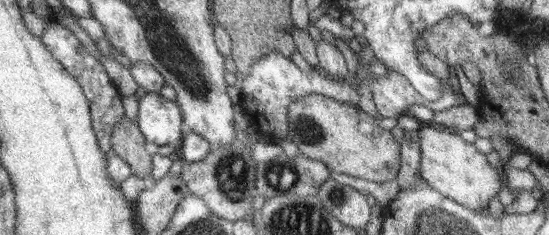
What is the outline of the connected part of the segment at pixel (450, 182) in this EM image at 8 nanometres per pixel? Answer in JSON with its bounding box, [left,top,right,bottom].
[418,123,503,213]

